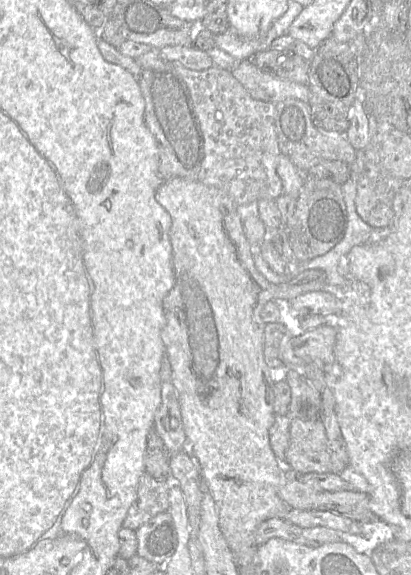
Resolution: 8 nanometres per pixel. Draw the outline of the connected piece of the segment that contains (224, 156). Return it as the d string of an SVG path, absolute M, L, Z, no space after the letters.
M155 49L135 61L142 69L171 65L186 83L191 101L199 112L205 143L198 181L219 189L238 207L253 207L260 199L276 200L283 193L276 170L281 152L273 103L252 98L227 69L214 66L202 71L188 69L178 61L163 60Z

